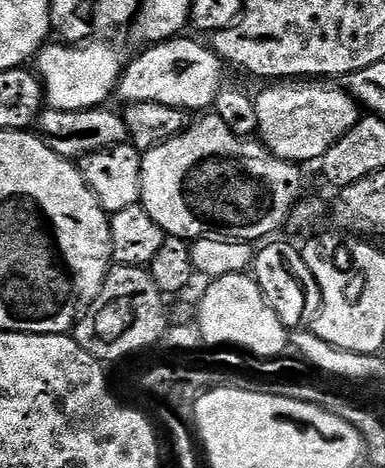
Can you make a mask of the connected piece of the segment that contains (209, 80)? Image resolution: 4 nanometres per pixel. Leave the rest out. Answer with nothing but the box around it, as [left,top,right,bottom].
[117,38,224,114]

